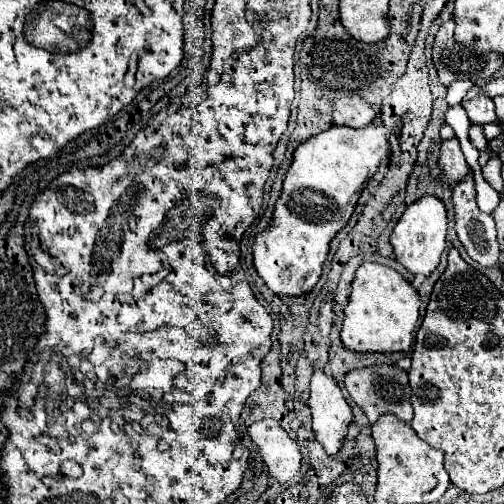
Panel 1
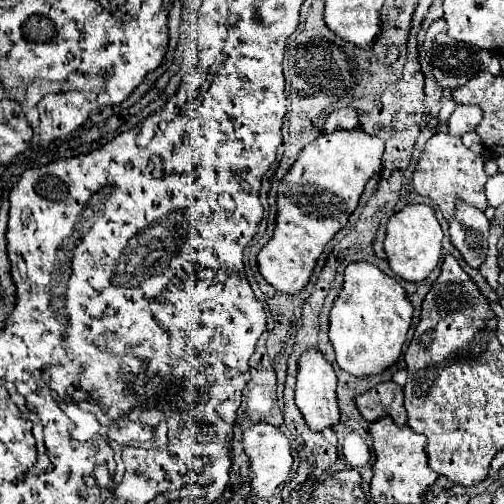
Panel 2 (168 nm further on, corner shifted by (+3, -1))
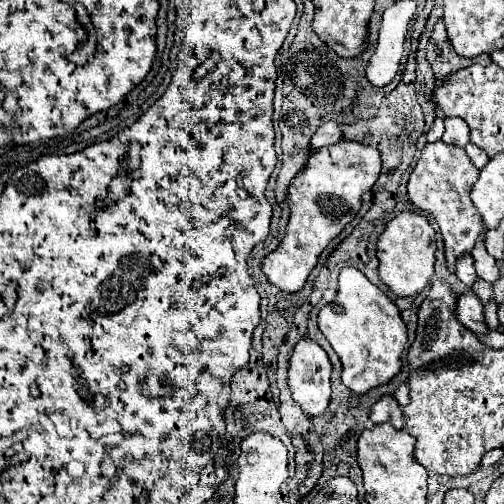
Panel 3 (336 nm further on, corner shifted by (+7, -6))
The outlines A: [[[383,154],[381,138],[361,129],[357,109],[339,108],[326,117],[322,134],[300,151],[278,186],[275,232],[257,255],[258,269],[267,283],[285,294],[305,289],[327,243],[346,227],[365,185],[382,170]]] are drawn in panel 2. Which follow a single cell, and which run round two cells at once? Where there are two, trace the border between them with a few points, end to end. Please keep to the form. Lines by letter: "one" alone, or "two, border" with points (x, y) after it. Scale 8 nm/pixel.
A: two, border (359, 126), (351, 129), (322, 132)

